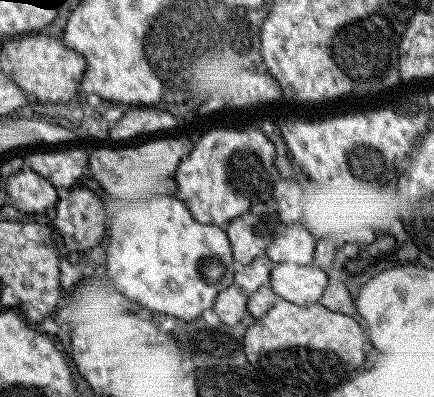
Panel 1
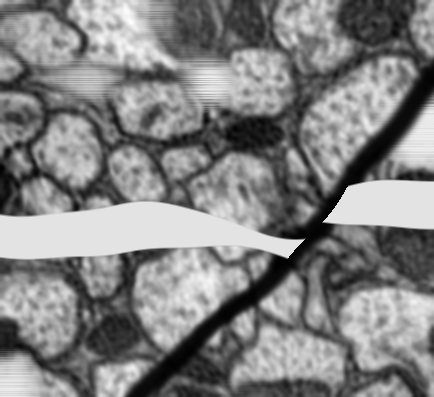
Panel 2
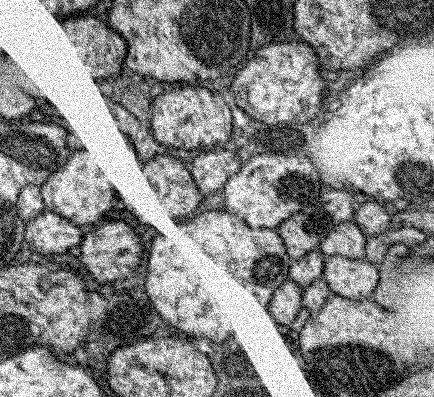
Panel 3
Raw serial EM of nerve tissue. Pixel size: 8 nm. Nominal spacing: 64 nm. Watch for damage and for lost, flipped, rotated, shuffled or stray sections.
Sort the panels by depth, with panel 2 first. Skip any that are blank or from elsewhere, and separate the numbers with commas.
2, 3, 1

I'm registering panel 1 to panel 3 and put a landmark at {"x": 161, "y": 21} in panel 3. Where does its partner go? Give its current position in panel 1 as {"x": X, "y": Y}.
{"x": 120, "y": 39}

